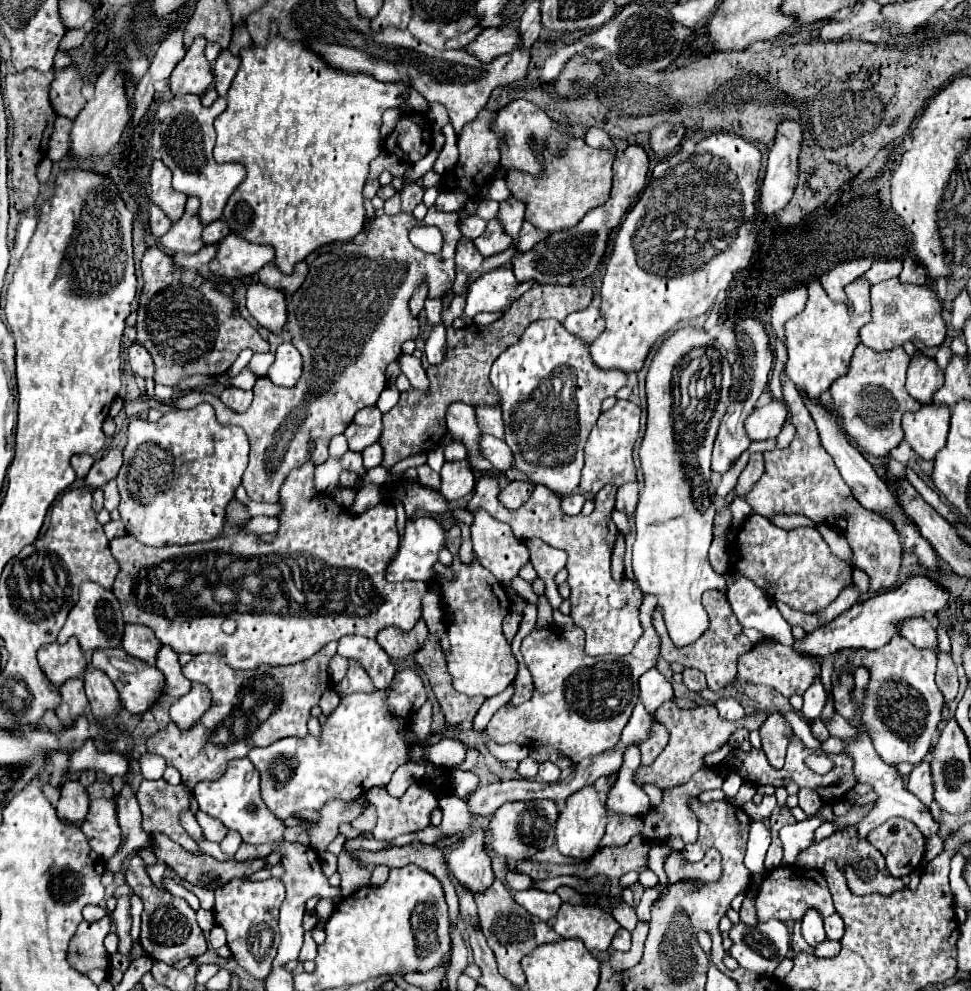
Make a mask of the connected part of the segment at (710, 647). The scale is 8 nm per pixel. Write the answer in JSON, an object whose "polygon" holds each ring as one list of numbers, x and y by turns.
{"polygon":[[707,590,703,594,703,608,707,610,709,616,709,628,707,634,703,634,703,638,699,638,699,642,693,642,691,646,671,646,671,638,667,638,667,628,663,622,663,614,659,614,659,606,655,606,653,610,653,626,661,638,661,656,667,662,679,662,685,668,697,668,705,674,707,684,711,690,723,690,725,686,729,686,735,680,737,674,737,658,741,654,745,654,747,650,751,650,751,642,749,638,743,634,743,626,739,624,739,620,735,618,725,594,721,590]]}

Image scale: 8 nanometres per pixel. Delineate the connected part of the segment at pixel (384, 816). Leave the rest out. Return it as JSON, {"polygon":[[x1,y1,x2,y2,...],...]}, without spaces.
{"polygon":[[413,784,407,788,407,792,401,798,391,798,383,788,371,788,365,794,369,804,377,806,377,824,371,830,375,840,393,840,397,834,411,834,417,830,423,830,429,826,429,814,433,808,437,808,437,796,427,790,423,784]]}

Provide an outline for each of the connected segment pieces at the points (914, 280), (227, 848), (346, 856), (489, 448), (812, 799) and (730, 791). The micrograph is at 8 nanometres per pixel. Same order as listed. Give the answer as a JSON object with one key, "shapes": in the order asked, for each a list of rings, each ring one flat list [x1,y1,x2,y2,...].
{"shapes":[[[905,258,903,260,903,272,899,274,899,280,909,282,909,284,925,284,927,272,915,258]],[[229,830,226,837,220,843,220,847,225,854,233,858,241,842,242,838,239,833,234,830]],[[341,852,339,854,339,868,337,868,339,876,341,876,341,896,347,898,347,894,353,894,355,890,363,888,369,884,371,878,371,870,365,866,359,866,349,852]],[[485,436,481,438,481,454,499,470,507,470,511,468,511,462,513,462,513,454,509,450,509,446,499,440,499,438,491,438,491,436]],[[799,788,799,806,807,812,807,814,815,814,821,806,823,806,823,800,819,798,819,794,811,788]],[[729,774,727,780,725,780,725,784,723,784,723,792,725,792,725,796,727,796,727,798,735,798,735,794,737,794,739,788,741,788,741,784,743,784,743,780,741,780,739,776]]]}

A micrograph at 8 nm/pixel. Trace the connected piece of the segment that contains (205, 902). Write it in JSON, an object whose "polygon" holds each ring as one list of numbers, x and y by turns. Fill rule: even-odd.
{"polygon":[[189,886,189,890,199,898,201,908,205,908,205,910,211,910,211,908,213,908,213,892,211,892,211,890,197,888,197,886]]}

